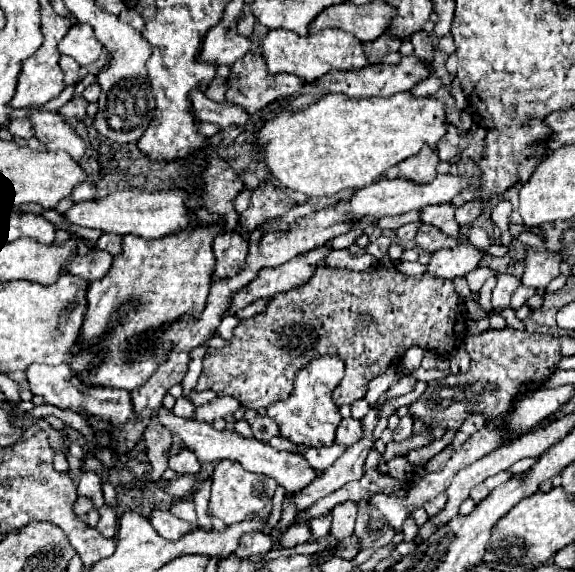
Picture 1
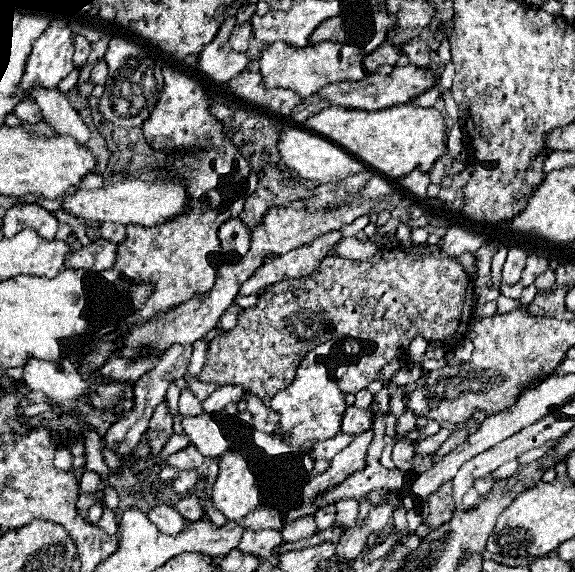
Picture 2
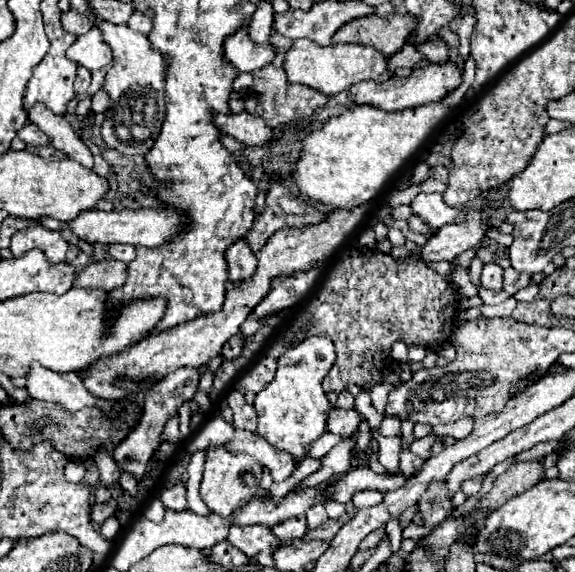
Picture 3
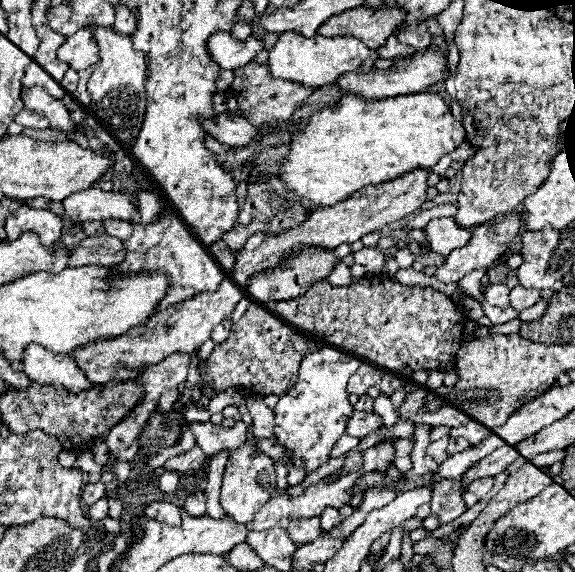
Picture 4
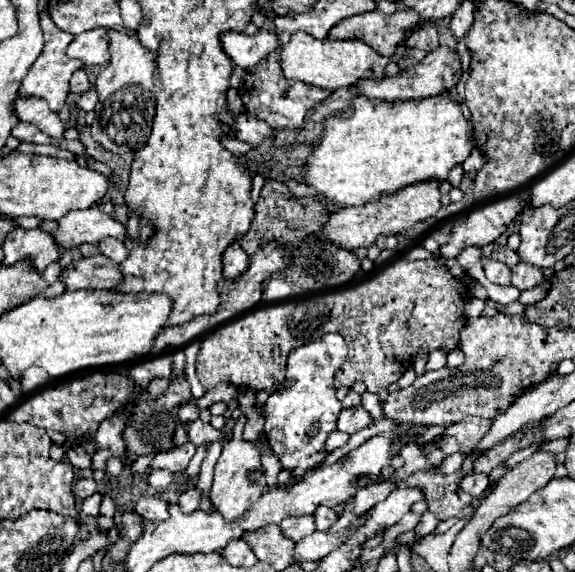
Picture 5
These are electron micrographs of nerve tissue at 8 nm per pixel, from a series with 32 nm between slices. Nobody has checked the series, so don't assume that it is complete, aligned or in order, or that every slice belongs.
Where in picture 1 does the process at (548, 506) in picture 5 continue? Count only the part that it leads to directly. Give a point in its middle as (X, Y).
(538, 527)

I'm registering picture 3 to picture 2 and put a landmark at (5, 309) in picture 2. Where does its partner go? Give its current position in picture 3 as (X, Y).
(12, 322)

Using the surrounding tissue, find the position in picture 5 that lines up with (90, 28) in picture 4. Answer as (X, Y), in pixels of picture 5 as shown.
(97, 27)

